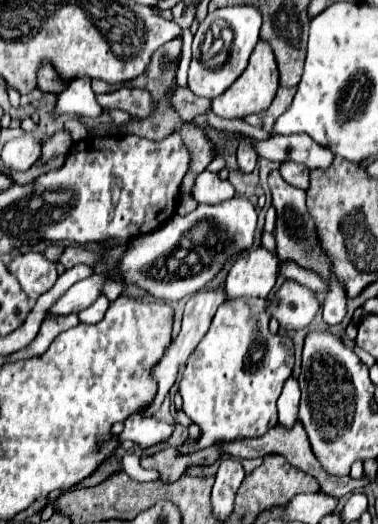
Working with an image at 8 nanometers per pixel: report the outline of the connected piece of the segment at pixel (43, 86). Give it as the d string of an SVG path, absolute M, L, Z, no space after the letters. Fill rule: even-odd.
M44 64L44 66L40 68L40 74L38 74L38 88L40 88L42 92L56 92L56 94L58 94L60 90L66 88L66 84L60 82L60 78L54 74L52 66Z

